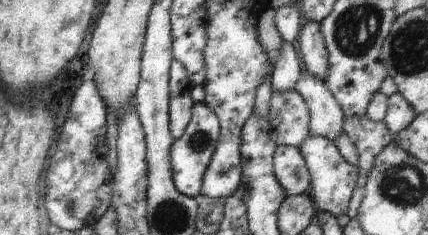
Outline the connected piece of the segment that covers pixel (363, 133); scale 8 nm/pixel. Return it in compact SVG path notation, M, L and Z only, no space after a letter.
M366 115L362 118L346 118L343 131L350 138L352 145L356 146L358 154L357 181L347 210L350 218L356 218L362 199L365 195L365 184L375 165L376 157L393 143L394 136L389 133L383 122L372 122Z

